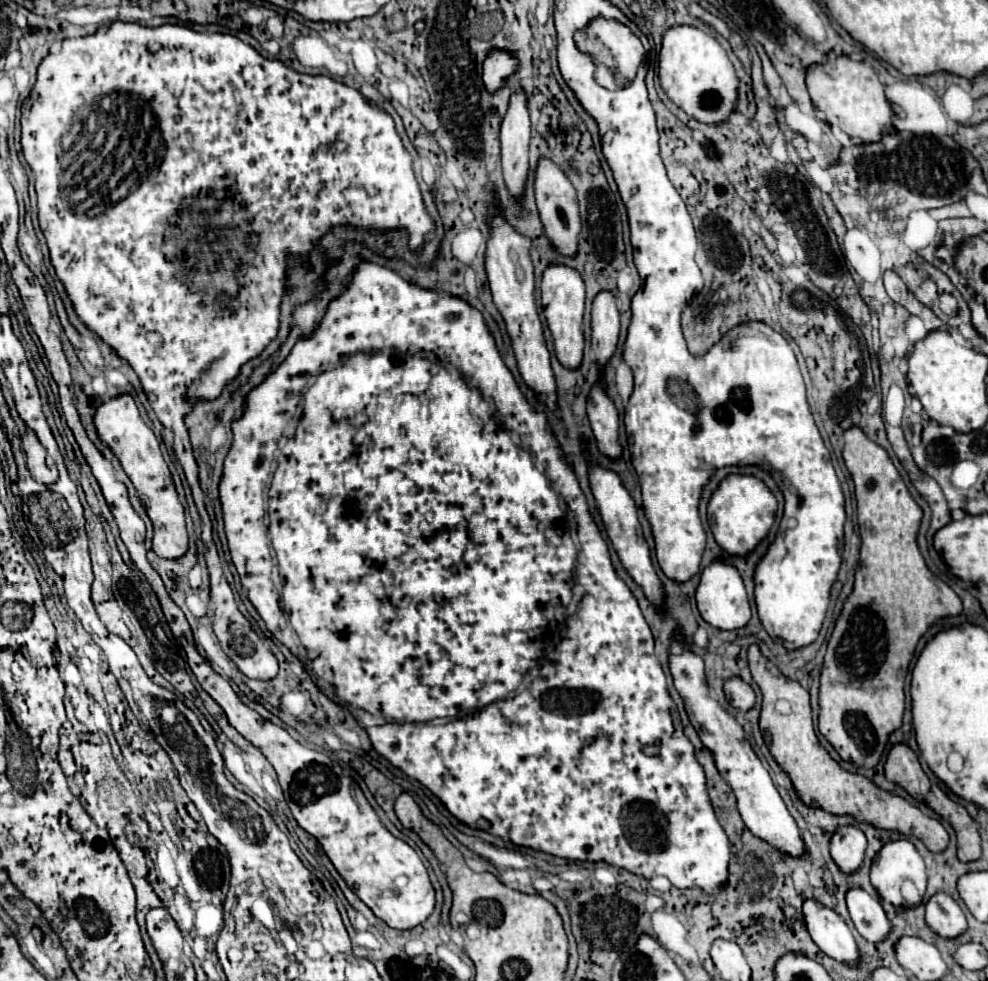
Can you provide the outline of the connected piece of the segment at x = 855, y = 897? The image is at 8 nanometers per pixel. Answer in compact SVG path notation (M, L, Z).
M858 886L850 888L846 892L846 904L860 936L864 936L870 942L878 942L888 934L890 922L886 918L886 912L880 906L880 902L874 900L866 890Z

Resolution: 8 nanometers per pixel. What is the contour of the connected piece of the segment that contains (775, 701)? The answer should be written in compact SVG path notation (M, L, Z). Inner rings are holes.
M756 644L748 648L748 664L752 678L758 682L762 690L762 712L760 712L760 730L764 742L778 762L778 766L790 776L800 800L808 806L824 808L832 814L850 814L860 822L868 822L876 828L894 830L900 834L920 838L928 850L940 852L948 846L948 832L944 826L926 814L922 814L916 806L906 802L904 798L878 788L870 778L844 770L818 742L814 726L812 726L812 710L810 710L810 694L798 682L788 680L780 668L770 662Z

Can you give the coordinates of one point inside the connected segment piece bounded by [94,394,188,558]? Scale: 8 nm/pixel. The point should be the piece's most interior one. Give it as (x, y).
(118, 422)

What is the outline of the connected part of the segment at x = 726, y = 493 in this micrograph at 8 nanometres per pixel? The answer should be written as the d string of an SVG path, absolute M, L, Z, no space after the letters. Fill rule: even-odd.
M728 474L712 492L708 502L708 522L716 542L728 552L744 556L768 534L776 516L776 498L772 490L756 476Z

